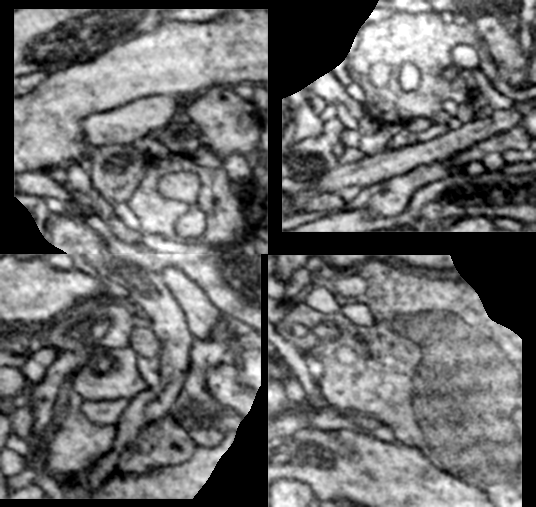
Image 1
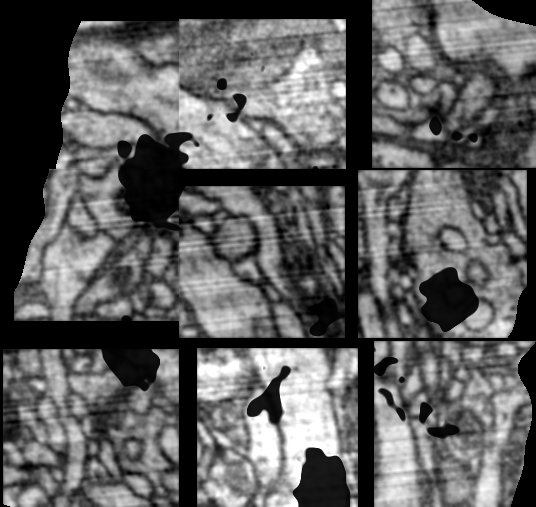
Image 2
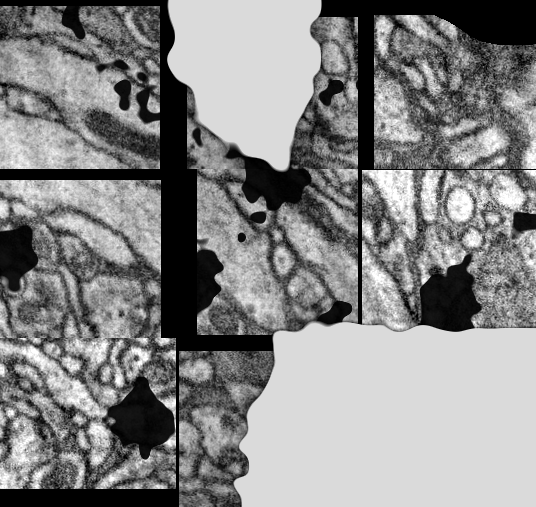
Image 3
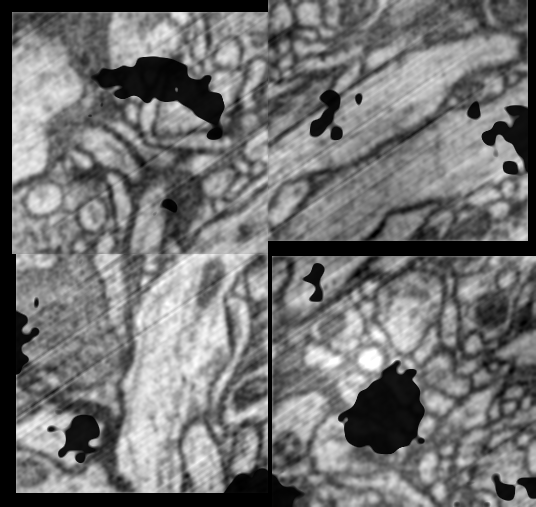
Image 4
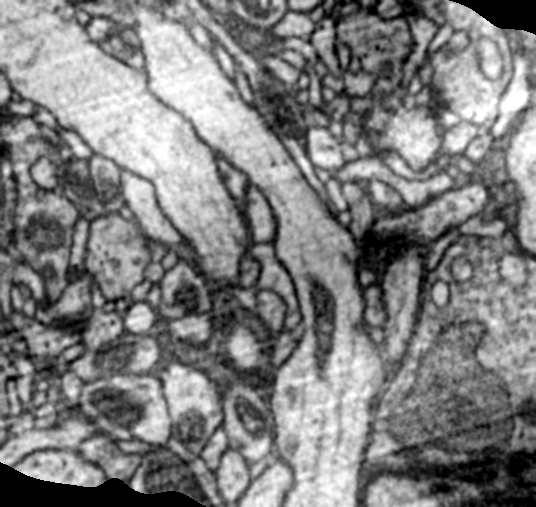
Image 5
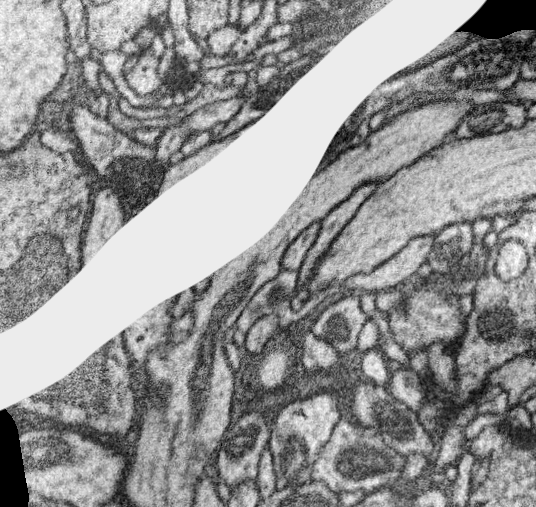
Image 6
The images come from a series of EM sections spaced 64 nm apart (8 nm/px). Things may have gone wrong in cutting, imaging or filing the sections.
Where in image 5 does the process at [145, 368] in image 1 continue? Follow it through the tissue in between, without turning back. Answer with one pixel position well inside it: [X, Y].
[212, 455]

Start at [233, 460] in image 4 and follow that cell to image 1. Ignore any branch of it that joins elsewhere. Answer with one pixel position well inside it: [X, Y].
[144, 340]

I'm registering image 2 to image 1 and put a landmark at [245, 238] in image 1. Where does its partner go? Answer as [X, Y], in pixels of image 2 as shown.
[92, 415]

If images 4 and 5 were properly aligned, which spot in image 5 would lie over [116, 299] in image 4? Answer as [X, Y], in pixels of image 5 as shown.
[405, 366]

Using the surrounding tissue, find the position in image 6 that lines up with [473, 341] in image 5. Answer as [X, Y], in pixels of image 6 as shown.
[27, 247]

